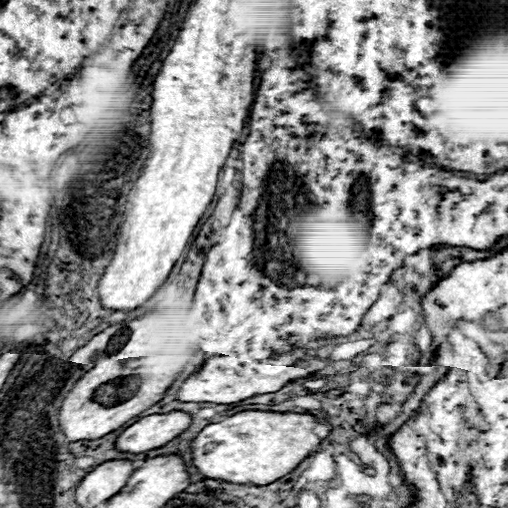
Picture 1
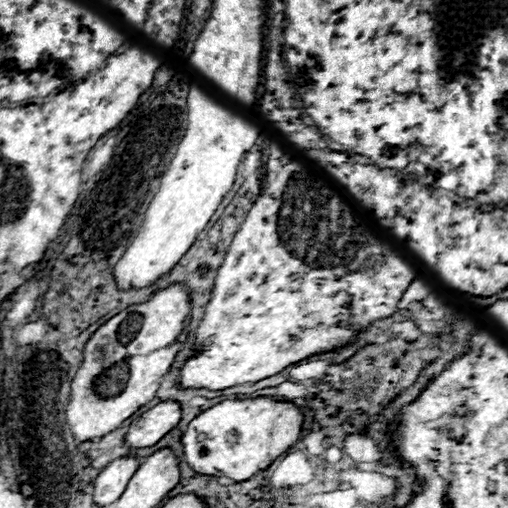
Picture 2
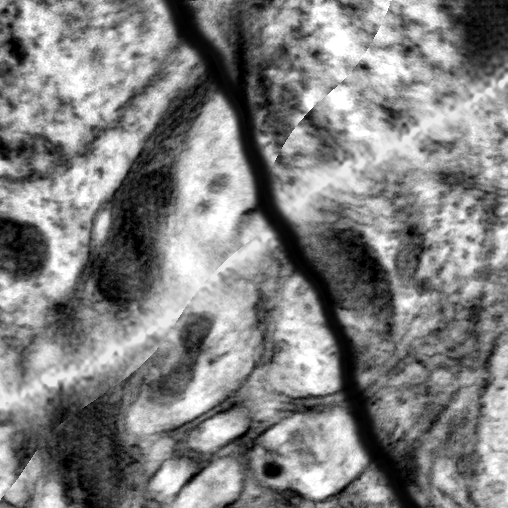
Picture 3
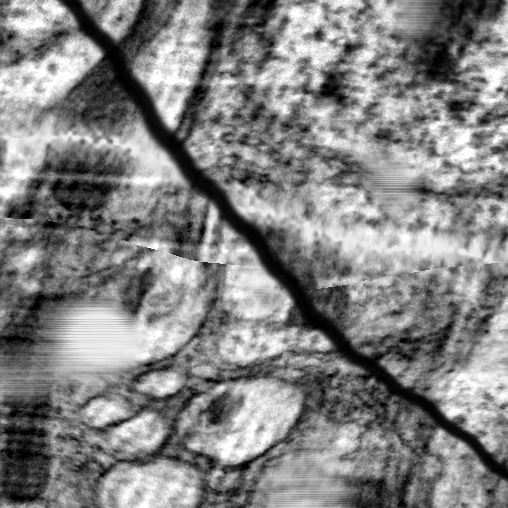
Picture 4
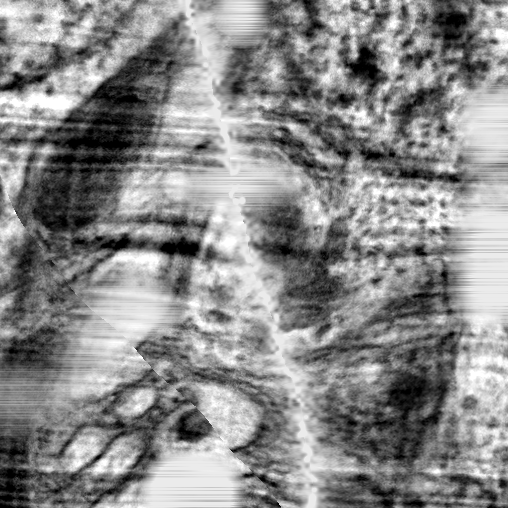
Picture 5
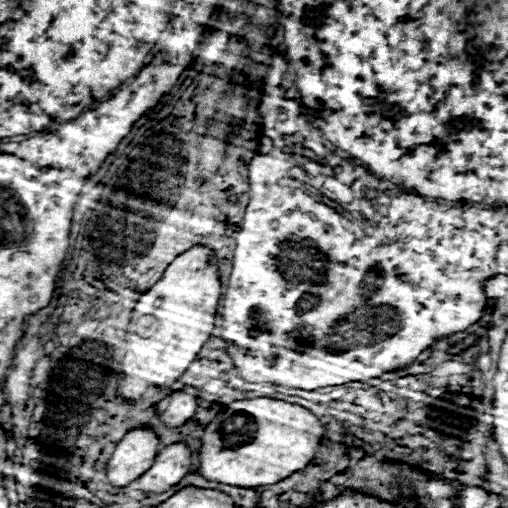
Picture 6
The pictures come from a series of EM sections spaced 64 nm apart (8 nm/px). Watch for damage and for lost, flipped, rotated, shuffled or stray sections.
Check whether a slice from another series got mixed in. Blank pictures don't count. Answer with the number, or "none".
none

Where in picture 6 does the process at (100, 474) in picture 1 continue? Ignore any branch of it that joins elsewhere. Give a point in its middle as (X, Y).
(134, 454)

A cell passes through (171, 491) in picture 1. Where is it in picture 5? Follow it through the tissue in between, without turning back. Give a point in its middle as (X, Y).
(125, 450)

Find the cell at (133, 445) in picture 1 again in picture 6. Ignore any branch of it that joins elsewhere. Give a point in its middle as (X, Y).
(175, 410)

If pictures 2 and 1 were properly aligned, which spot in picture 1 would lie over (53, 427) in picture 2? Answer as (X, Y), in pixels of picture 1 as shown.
(52, 422)

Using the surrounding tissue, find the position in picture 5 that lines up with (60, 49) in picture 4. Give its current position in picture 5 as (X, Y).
(58, 72)

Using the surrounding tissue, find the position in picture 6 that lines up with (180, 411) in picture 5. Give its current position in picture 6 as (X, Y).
(217, 421)

